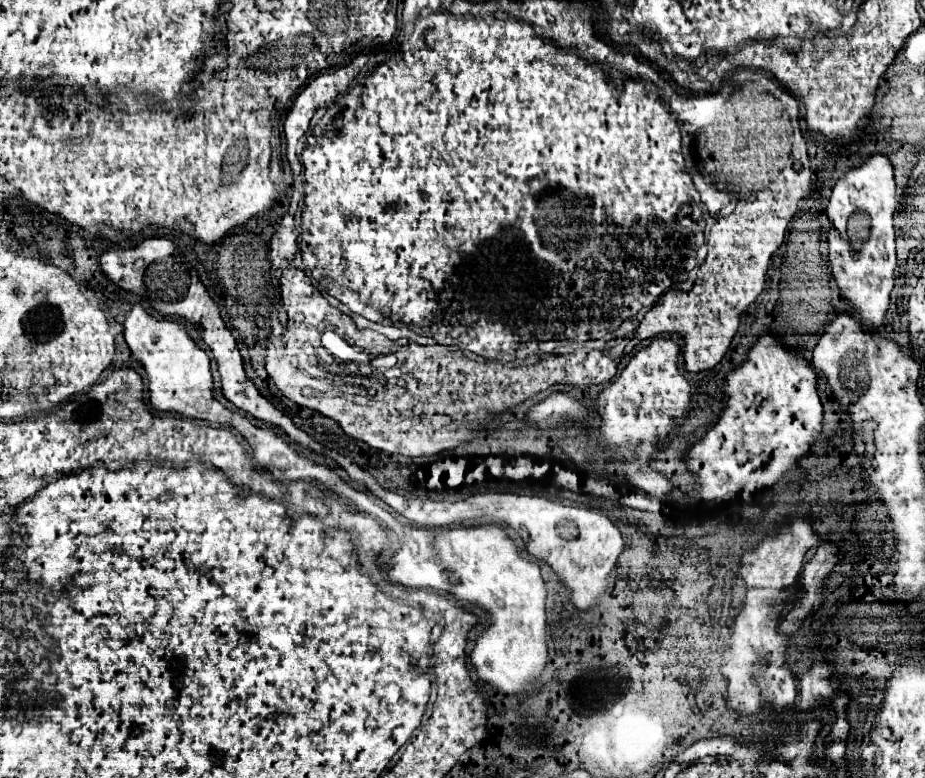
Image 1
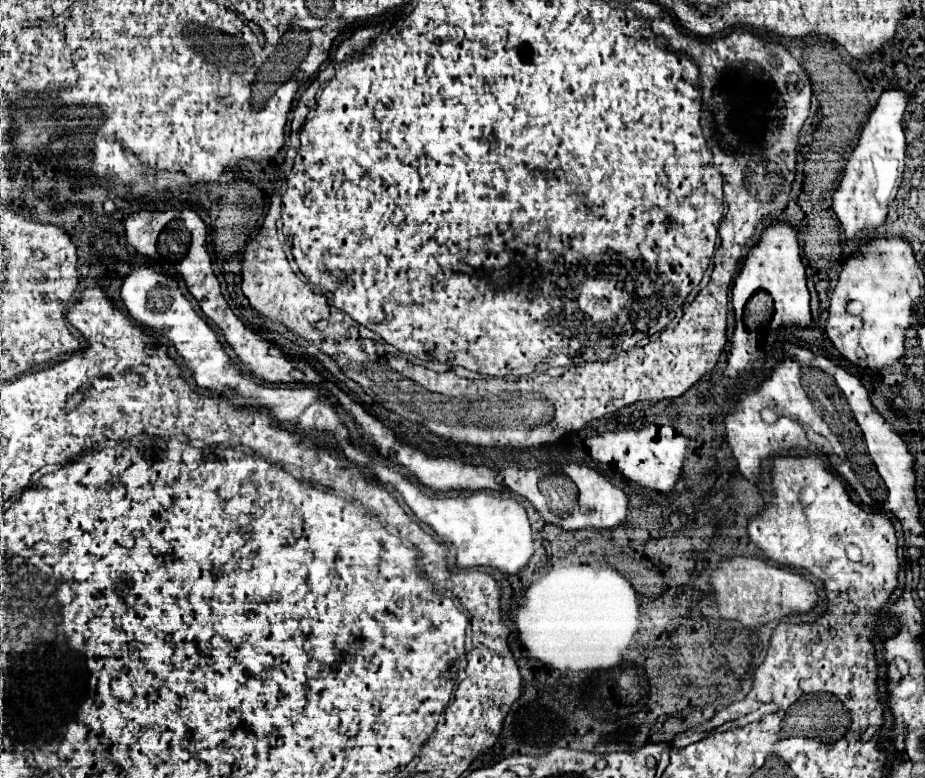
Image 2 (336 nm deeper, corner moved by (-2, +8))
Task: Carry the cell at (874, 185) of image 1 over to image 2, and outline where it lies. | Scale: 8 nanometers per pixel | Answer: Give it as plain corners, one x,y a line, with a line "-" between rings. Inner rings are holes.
888,90
880,96
870,120
866,122
860,140
846,162
844,178
834,194
834,212
842,224
848,240
856,236
872,236
888,216
888,206
896,198
904,172
906,138
902,130
902,116
908,96
902,90

